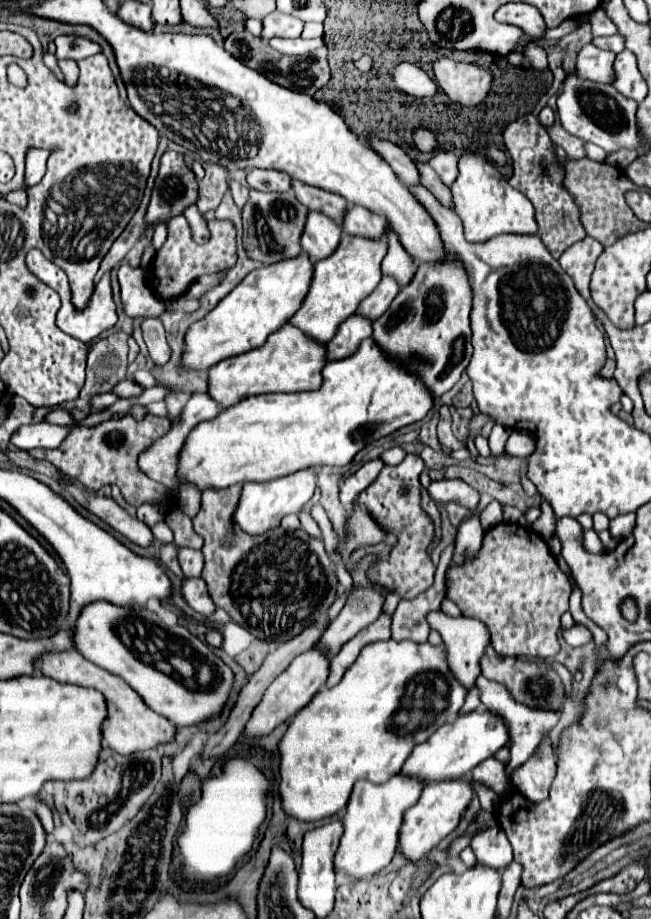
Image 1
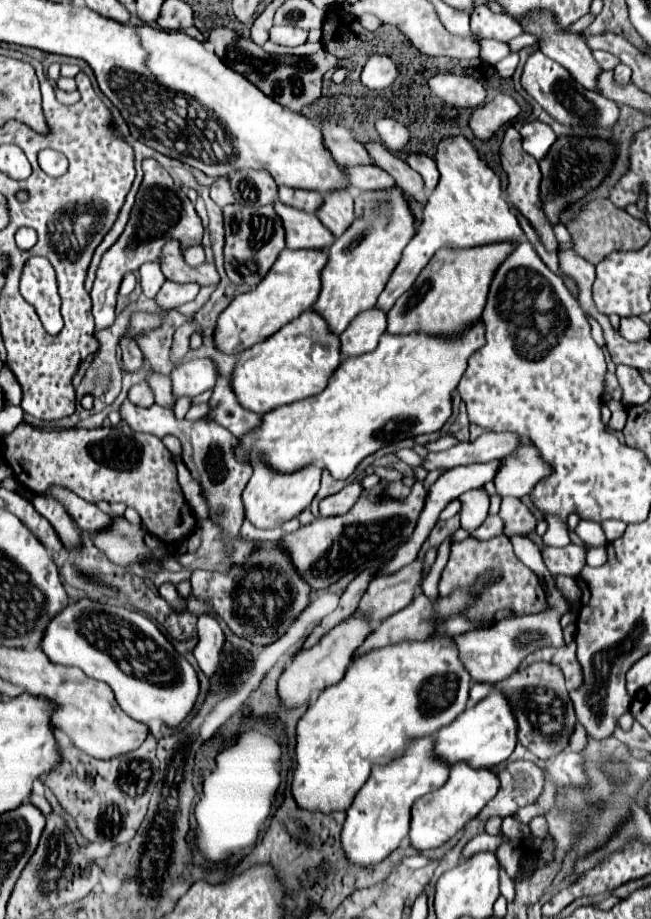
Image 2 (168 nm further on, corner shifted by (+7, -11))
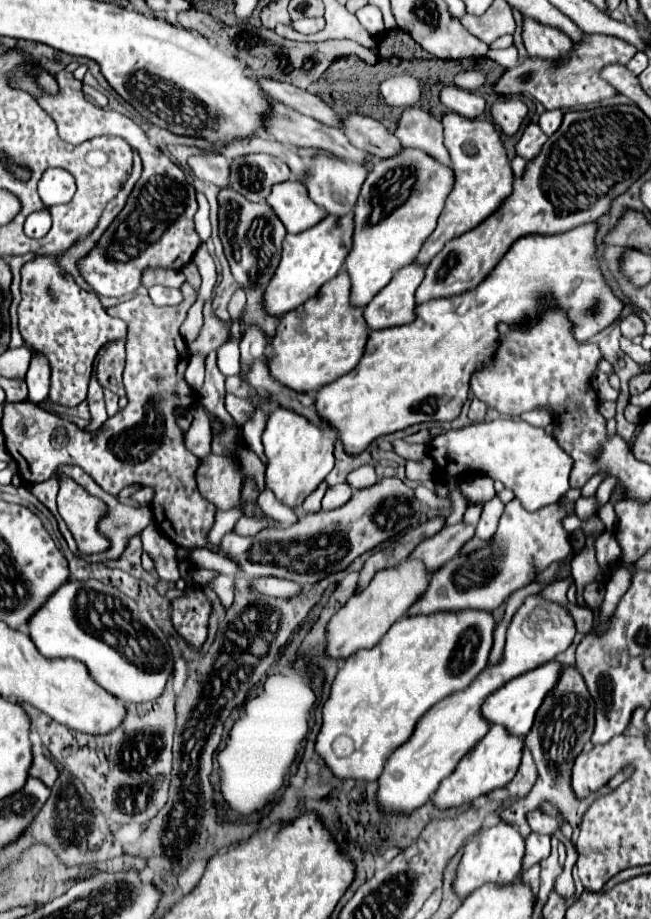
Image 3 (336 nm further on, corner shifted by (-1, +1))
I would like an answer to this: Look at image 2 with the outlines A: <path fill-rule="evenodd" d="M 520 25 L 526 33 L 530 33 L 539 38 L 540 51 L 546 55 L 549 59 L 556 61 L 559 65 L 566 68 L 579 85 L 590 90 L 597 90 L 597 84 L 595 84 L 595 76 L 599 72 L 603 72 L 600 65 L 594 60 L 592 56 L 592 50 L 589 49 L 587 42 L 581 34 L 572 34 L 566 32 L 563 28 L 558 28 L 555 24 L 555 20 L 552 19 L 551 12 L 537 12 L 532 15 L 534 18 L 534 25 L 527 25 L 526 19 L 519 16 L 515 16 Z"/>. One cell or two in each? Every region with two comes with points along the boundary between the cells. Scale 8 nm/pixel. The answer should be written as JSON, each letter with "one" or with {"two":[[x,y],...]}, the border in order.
{"A":"one"}

